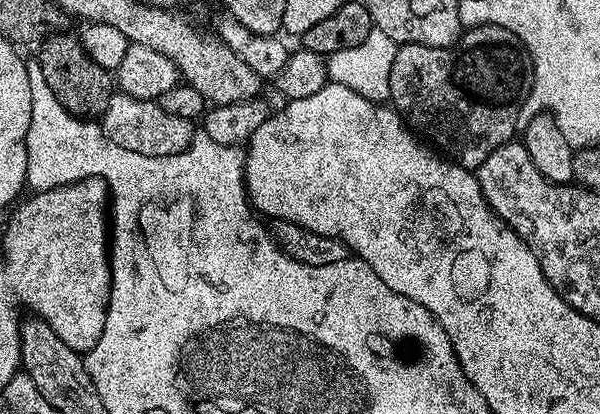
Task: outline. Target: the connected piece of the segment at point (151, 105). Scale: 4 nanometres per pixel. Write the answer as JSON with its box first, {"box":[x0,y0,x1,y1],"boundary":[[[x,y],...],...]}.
{"box":[99,92,194,156],"boundary":[[[117,92],[109,101],[109,108],[101,115],[99,125],[111,144],[127,148],[127,152],[139,152],[139,156],[171,156],[186,150],[194,140],[193,122],[183,120],[180,116],[167,116],[157,101],[133,99],[131,96]]]}

